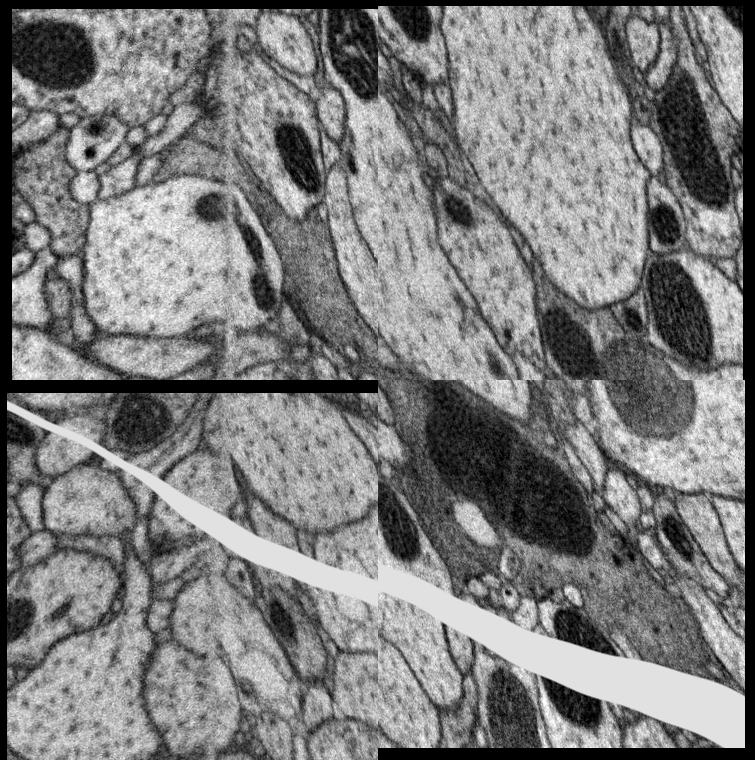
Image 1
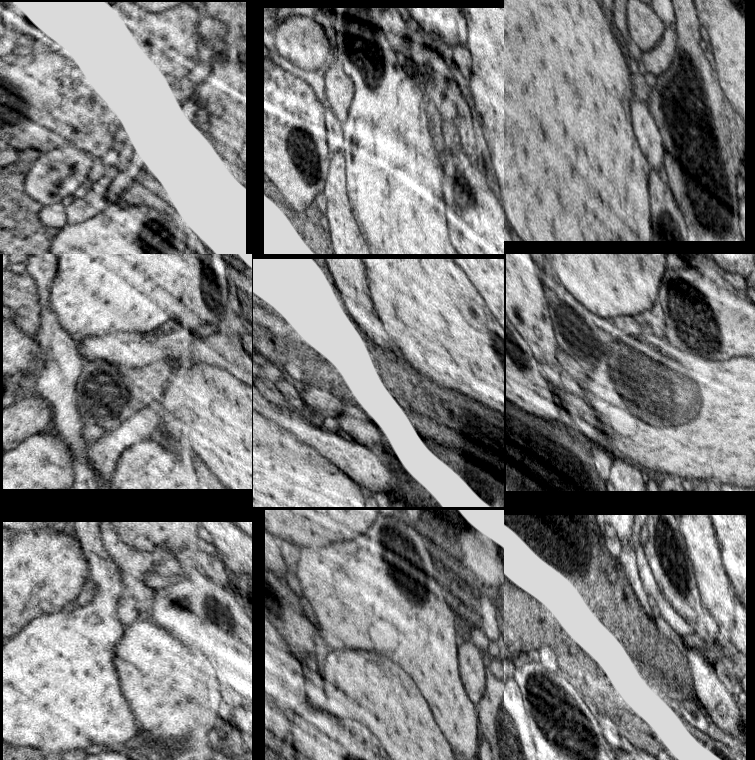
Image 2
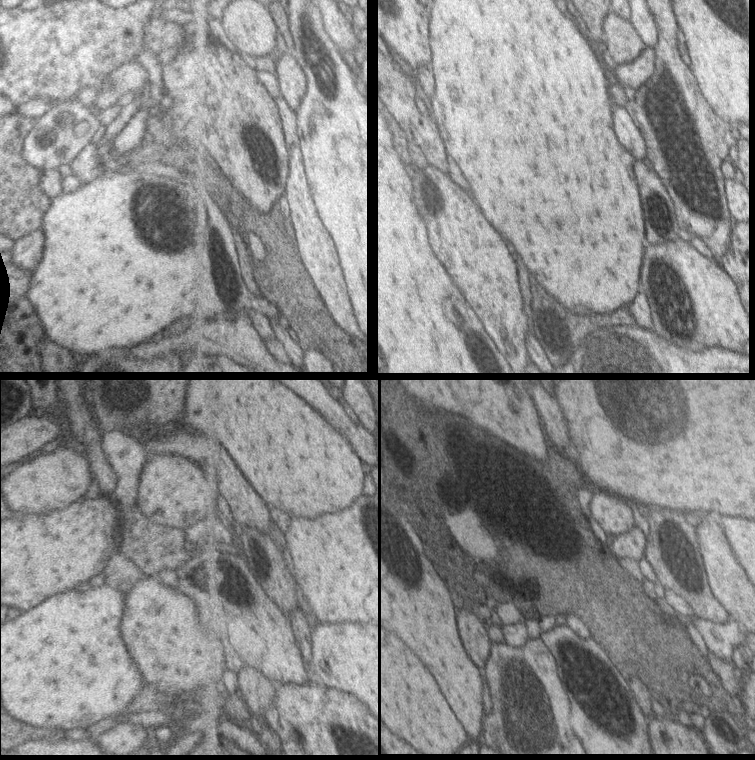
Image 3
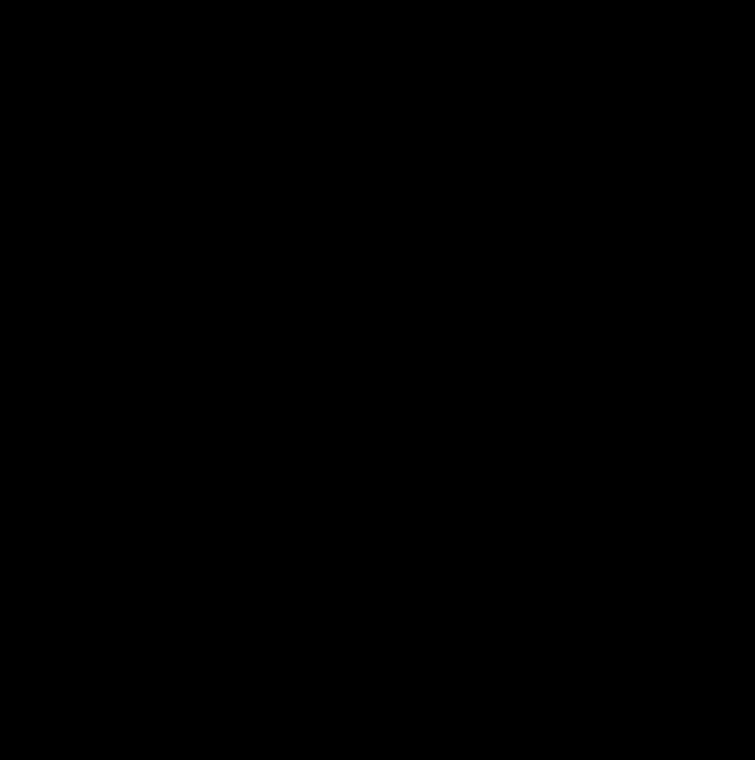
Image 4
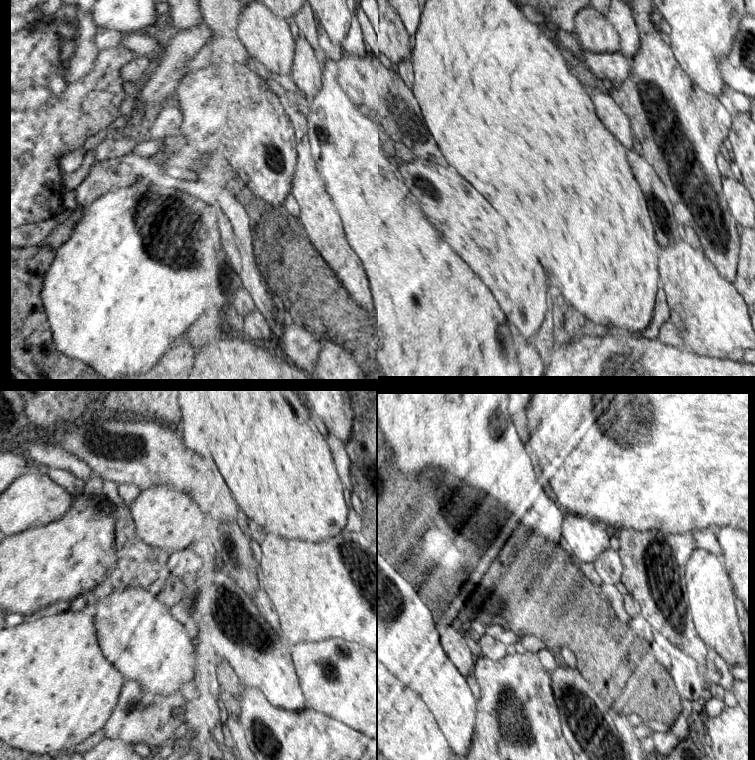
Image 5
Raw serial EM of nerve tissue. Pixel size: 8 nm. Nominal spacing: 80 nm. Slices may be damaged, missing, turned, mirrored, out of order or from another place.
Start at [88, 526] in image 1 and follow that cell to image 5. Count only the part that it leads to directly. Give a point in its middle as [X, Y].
[33, 501]

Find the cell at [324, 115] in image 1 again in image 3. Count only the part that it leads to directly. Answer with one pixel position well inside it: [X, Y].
[293, 80]

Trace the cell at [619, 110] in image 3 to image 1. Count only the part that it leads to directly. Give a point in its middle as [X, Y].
[651, 149]

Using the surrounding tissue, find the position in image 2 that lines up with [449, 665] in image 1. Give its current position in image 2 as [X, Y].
[462, 693]

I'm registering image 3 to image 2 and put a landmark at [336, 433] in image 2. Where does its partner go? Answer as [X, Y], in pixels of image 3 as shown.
[348, 410]

